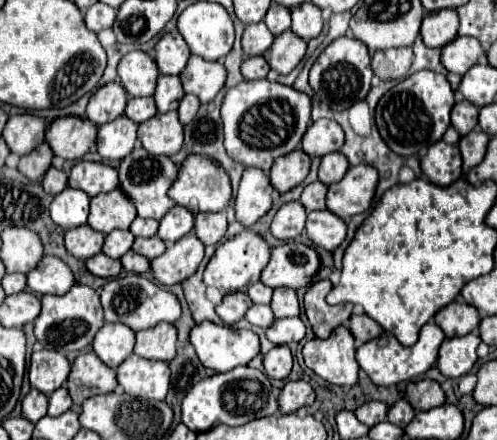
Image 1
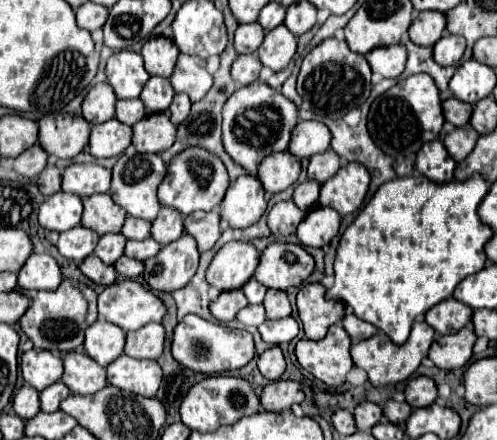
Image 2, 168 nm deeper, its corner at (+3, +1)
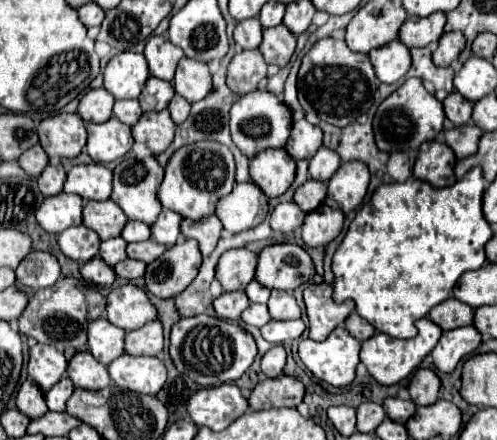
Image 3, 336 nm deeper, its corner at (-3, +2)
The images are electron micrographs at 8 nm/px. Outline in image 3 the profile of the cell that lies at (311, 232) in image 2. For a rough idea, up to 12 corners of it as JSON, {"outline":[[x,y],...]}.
{"outline":[[322,204],[306,214],[302,240],[326,246],[340,234],[344,212]]}

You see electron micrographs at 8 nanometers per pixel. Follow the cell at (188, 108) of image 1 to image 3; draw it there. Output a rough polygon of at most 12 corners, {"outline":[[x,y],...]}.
{"outline":[[176,94],[168,110],[176,124],[188,118],[190,102]]}

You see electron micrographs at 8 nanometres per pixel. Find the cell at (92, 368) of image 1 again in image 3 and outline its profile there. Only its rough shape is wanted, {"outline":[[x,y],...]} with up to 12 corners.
{"outline":[[90,352],[68,362],[76,388],[102,390],[110,386],[106,366]]}

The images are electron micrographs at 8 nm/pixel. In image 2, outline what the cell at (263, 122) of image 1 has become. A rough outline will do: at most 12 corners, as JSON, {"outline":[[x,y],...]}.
{"outline":[[262,81],[222,109],[226,153],[256,175],[286,151],[296,105]]}

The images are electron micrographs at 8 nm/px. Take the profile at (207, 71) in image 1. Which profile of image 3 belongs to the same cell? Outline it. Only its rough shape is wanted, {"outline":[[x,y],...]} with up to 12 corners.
{"outline":[[182,58],[176,94],[190,102],[212,90],[204,62]]}

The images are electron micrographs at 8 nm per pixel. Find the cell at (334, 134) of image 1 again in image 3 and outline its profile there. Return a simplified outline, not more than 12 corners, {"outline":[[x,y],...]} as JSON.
{"outline":[[298,120],[286,150],[310,160],[322,146],[320,126]]}

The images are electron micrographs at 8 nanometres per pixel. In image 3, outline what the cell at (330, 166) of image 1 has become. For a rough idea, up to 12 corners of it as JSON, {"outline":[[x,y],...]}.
{"outline":[[322,148],[310,158],[310,176],[328,182],[340,156]]}

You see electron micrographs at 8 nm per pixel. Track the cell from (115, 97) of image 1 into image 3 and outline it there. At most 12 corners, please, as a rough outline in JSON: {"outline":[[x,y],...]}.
{"outline":[[106,88],[90,90],[78,104],[86,122],[112,118],[114,96]]}

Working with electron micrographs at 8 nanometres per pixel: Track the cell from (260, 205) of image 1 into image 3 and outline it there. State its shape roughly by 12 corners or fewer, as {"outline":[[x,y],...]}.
{"outline":[[254,182],[234,184],[216,206],[228,232],[258,226],[268,198]]}

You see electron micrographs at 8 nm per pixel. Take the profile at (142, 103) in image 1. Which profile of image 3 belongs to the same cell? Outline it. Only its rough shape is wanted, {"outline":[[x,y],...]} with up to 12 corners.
{"outline":[[116,100],[114,116],[134,126],[142,108],[138,100]]}

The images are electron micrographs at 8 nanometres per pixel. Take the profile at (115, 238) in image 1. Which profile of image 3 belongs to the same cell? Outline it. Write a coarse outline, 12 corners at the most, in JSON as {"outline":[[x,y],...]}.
{"outline":[[108,238],[100,244],[100,258],[116,266],[126,258],[126,240]]}

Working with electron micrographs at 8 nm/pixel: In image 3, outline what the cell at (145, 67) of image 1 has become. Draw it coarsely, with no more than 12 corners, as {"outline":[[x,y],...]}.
{"outline":[[120,52],[104,70],[116,98],[138,98],[150,78],[144,54]]}

